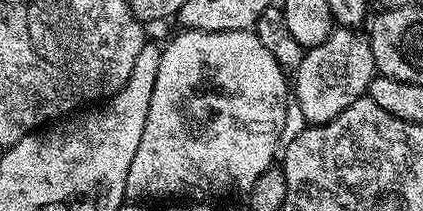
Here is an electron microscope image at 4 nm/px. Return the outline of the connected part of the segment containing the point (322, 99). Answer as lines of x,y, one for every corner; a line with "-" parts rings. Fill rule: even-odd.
337,27
325,42
306,52
303,63
299,63
295,71
297,82
292,82
291,93
306,122
322,125
347,111
351,103
366,96
376,76
377,64
368,36
361,31

